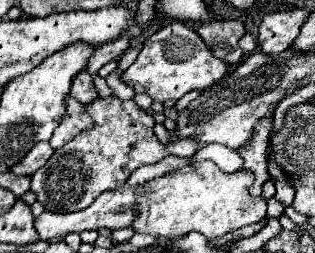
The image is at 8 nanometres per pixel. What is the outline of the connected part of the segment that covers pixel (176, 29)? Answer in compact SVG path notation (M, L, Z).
M170 22L152 36L144 40L144 46L134 60L134 64L122 74L122 82L132 86L134 92L146 92L154 102L178 100L190 90L206 90L222 76L226 76L230 66L224 60L218 60L210 48L202 42L202 38L194 32L192 26L182 22Z

